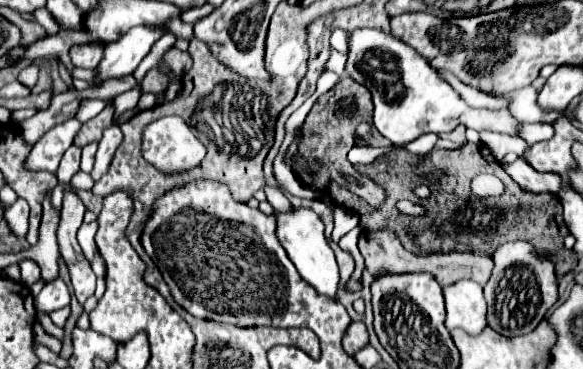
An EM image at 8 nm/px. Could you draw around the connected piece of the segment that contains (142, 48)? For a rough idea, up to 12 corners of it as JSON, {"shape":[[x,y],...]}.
{"shape":[[133,27],[105,47],[93,83],[132,74],[167,27]]}

